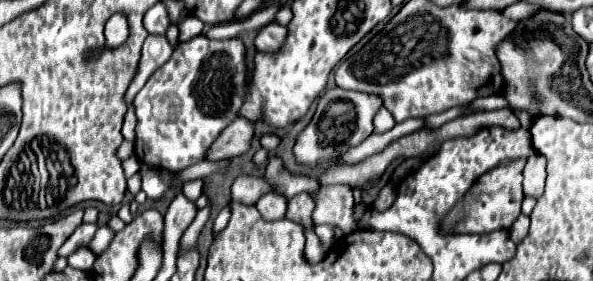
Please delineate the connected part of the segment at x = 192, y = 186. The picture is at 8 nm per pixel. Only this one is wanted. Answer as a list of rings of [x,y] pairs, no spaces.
[[[190,180],[190,182],[184,182],[182,192],[184,192],[186,198],[196,200],[196,198],[202,194],[202,180]]]

